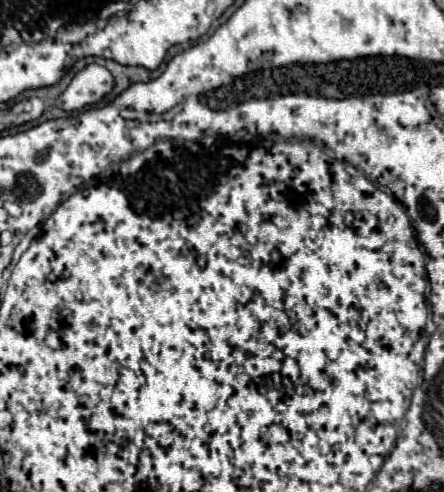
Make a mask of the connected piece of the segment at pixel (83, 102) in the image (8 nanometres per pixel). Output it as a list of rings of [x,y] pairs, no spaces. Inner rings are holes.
[[[88,64],[84,70],[80,70],[64,94],[58,98],[58,106],[64,104],[64,110],[80,110],[84,106],[100,102],[108,92],[114,88],[112,74],[98,64]]]

